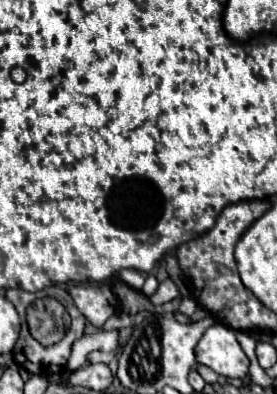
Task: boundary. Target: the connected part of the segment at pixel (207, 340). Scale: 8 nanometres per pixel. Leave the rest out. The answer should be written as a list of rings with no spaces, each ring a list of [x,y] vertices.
[[[224,324],[210,326],[196,344],[196,360],[220,376],[242,378],[248,374],[248,358],[242,352],[234,330]]]

